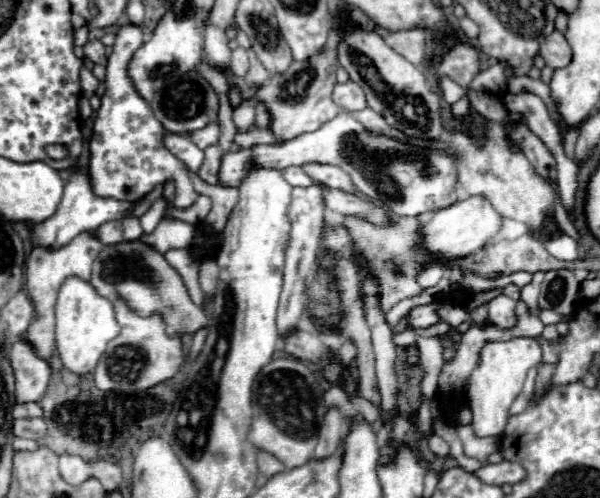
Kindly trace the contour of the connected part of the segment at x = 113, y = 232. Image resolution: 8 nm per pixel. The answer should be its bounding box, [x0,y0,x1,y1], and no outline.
[94,220,122,246]

